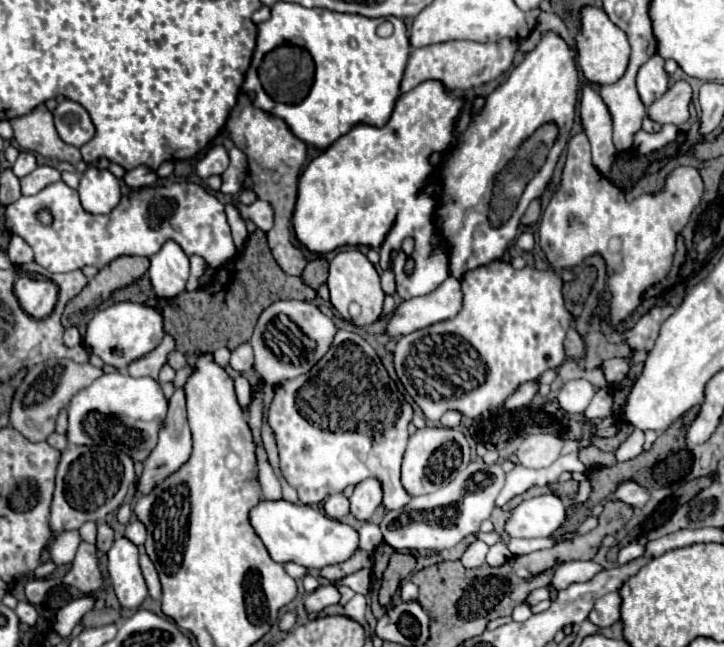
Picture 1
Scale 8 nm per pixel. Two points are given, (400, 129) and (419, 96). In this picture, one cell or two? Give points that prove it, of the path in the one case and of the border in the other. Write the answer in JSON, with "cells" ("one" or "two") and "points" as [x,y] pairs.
{"cells":"one","points":[[411,136],[424,111]]}

